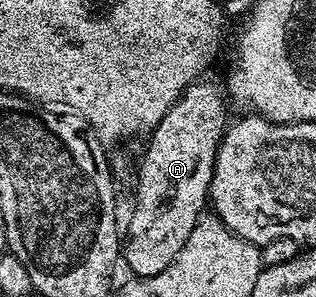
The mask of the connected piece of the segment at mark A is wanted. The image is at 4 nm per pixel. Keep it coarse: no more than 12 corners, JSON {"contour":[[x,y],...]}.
{"contour":[[198,80],[148,135],[123,238],[134,278],[209,202],[227,94]]}

